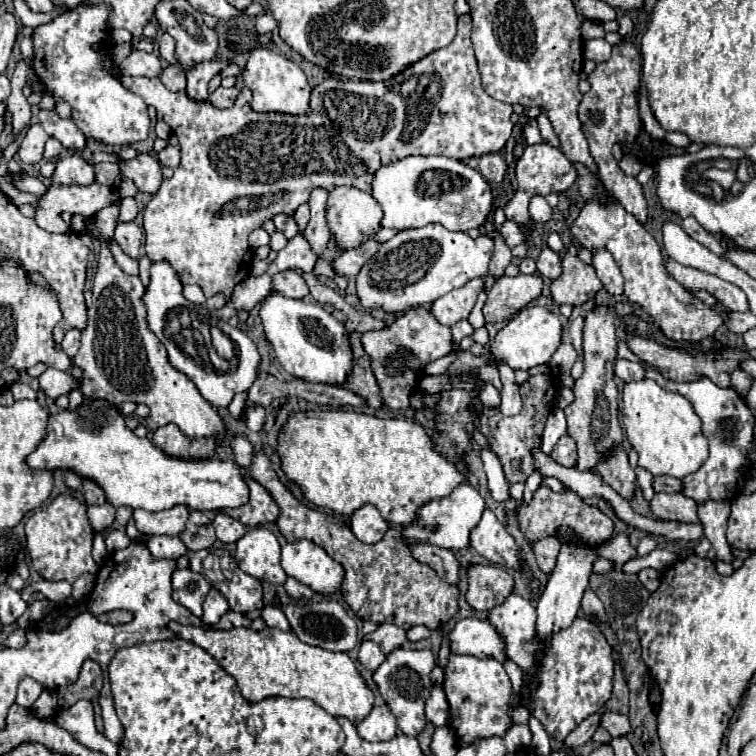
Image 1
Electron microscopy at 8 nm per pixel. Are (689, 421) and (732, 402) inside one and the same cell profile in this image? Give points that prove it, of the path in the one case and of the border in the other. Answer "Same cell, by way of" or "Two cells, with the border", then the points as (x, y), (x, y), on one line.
Two cells, with the border (665, 390), (678, 392), (691, 402), (695, 412), (701, 417), (702, 431), (709, 443), (709, 456)

